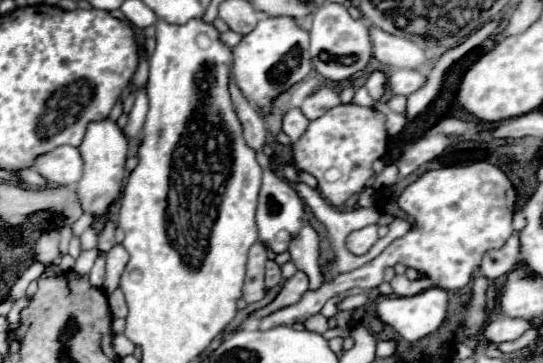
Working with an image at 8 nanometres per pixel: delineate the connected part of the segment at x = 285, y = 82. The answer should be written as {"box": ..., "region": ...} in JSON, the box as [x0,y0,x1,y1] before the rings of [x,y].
{"box":[233,17,311,113],"region":[[[263,17],[257,27],[243,35],[233,49],[233,79],[261,113],[271,113],[271,103],[283,91],[305,79],[311,71],[309,35],[291,17]]]}

